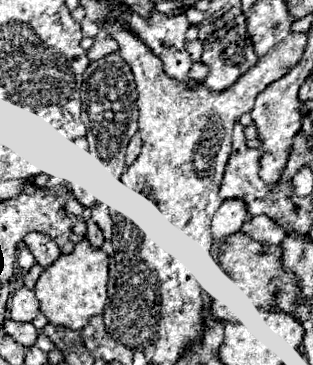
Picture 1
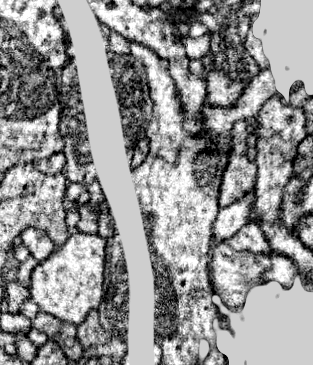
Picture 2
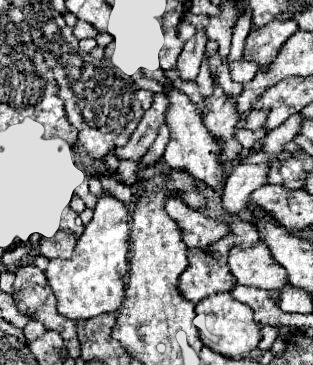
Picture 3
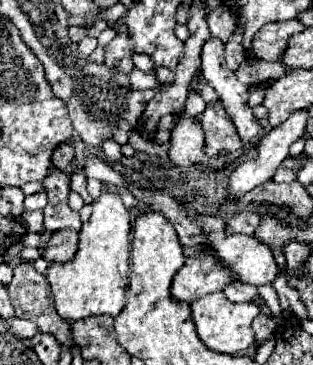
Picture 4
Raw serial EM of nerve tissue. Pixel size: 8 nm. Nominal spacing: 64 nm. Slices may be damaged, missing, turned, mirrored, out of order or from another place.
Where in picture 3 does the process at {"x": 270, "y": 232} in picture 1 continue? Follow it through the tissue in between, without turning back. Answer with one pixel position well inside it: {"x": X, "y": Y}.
{"x": 198, "y": 232}

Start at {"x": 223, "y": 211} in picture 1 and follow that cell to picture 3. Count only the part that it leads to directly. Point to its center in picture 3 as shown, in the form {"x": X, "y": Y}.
{"x": 248, "y": 178}

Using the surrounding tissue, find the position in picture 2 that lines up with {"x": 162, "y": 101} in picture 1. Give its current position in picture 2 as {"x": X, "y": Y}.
{"x": 168, "y": 105}

